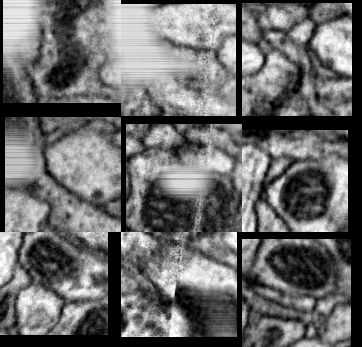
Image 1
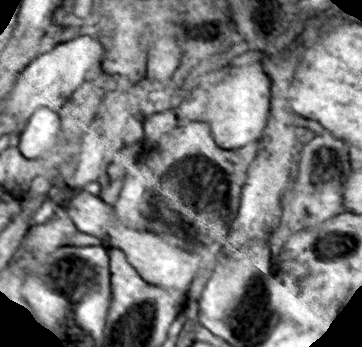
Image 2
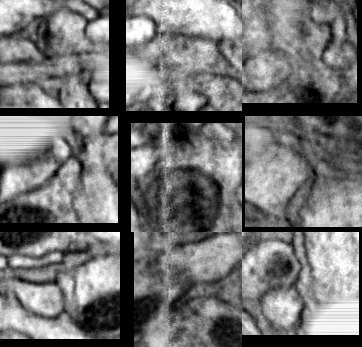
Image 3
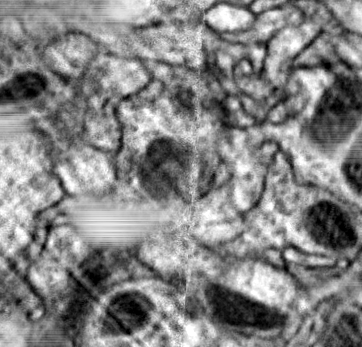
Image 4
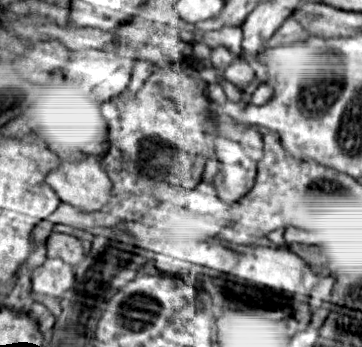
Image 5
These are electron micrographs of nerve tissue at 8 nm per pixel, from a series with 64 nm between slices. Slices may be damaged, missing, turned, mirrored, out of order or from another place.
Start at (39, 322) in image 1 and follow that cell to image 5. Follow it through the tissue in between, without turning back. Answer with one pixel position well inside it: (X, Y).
(54, 277)

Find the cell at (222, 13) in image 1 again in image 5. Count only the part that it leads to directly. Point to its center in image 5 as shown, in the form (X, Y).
(104, 1)

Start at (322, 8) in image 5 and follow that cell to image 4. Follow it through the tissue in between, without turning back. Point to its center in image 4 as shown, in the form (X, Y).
(355, 50)

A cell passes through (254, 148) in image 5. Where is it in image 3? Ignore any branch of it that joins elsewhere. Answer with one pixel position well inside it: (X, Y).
(73, 139)

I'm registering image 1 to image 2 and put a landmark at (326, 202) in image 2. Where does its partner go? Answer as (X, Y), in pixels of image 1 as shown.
(73, 285)

